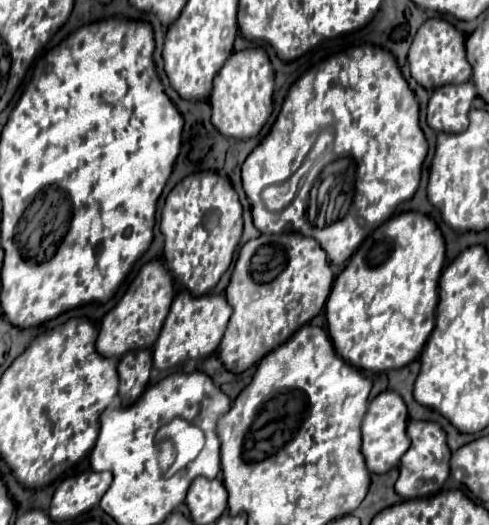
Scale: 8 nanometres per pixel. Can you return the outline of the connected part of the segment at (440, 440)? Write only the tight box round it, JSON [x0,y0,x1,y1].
[396,421,450,499]

